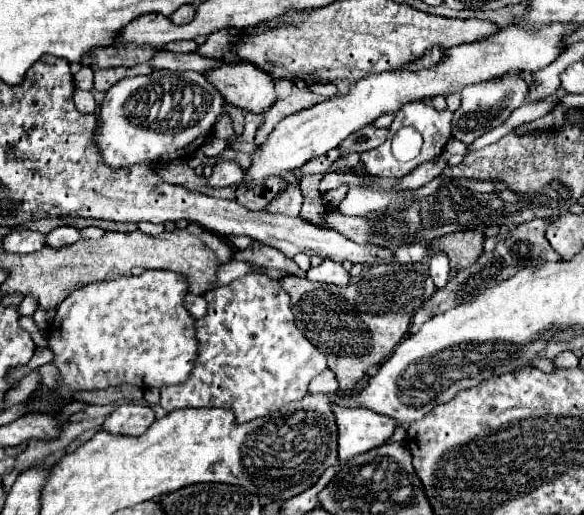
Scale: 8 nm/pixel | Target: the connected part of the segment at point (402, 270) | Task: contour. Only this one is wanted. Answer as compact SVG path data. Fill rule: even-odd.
M425 262L421 264L373 264L365 276L347 286L335 286L335 284L323 284L323 282L313 282L309 278L297 278L297 276L287 276L281 278L281 286L289 292L291 296L291 306L295 314L295 322L299 330L303 330L305 338L313 342L321 352L325 352L329 370L335 374L339 388L341 390L351 390L355 384L365 376L365 370L369 366L381 364L387 360L395 346L403 340L405 332L409 330L411 318L415 310L421 308L421 304L431 298L435 292L435 286L429 276L429 268Z

